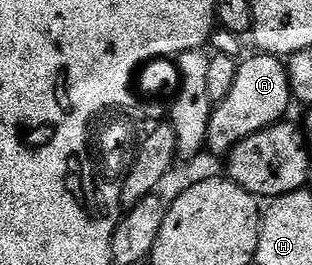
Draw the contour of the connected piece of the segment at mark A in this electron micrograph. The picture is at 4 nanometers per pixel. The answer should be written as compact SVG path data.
M253 53L250 59L241 59L237 64L235 85L225 100L213 108L211 125L207 129L208 150L221 157L228 156L239 141L259 133L272 123L286 118L291 104L288 66L278 56Z

